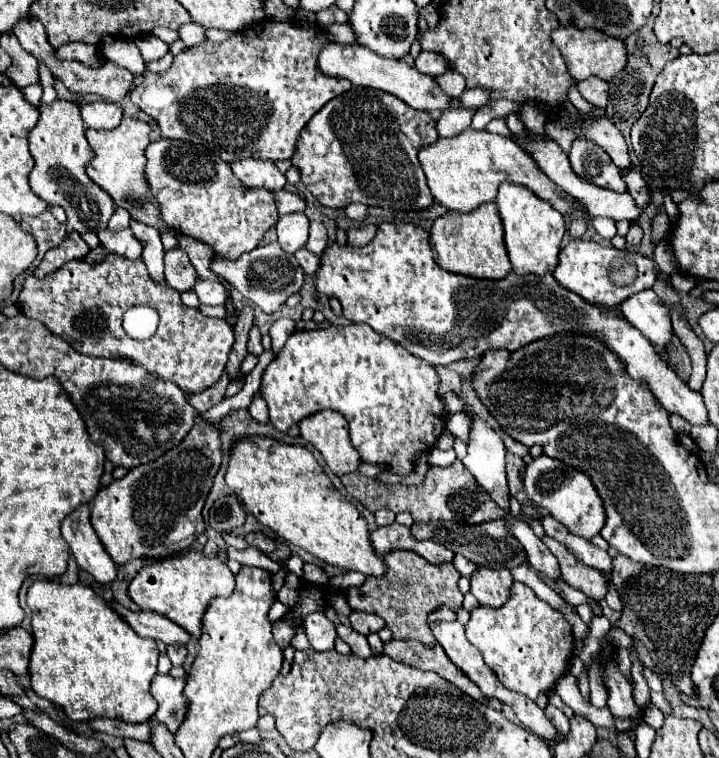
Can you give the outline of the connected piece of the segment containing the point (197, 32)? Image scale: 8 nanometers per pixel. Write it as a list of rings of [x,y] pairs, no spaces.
[[[195,23],[183,25],[183,27],[179,29],[179,37],[181,37],[181,41],[183,41],[187,47],[191,47],[191,45],[201,45],[201,43],[207,41],[207,39],[205,39],[205,29],[203,29],[203,25],[195,25]]]

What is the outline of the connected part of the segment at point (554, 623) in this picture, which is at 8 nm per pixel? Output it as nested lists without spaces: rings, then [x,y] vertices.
[[[513,581],[511,597],[503,607],[475,607],[465,625],[465,633],[501,683],[531,699],[549,693],[557,685],[569,671],[575,651],[575,639],[571,625],[567,625],[567,617],[563,617],[559,609],[551,609],[551,605],[539,601],[539,597],[519,581]]]

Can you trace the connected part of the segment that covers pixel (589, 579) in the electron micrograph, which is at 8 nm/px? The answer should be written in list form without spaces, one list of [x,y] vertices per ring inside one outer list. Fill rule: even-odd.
[[[547,535],[543,537],[543,543],[557,557],[563,581],[567,581],[569,585],[573,585],[575,589],[583,591],[585,595],[589,595],[593,599],[603,601],[605,591],[607,591],[603,573],[599,573],[597,569],[591,569],[589,565],[583,565],[583,561],[575,559],[575,555],[563,543],[559,543],[559,541],[555,541],[555,539],[547,537]]]

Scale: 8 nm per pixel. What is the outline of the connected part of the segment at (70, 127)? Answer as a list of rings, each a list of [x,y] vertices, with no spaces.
[[[57,99],[51,105],[39,105],[39,121],[29,133],[29,149],[35,159],[35,169],[29,175],[33,193],[49,205],[63,207],[67,213],[67,225],[77,233],[99,233],[107,229],[107,221],[115,211],[115,203],[85,173],[85,165],[93,153],[85,139],[85,125],[79,117],[79,103]]]

